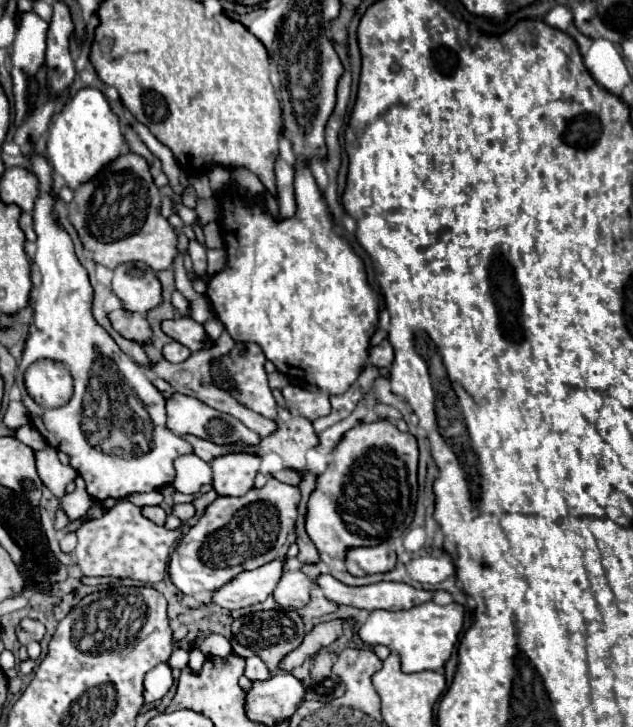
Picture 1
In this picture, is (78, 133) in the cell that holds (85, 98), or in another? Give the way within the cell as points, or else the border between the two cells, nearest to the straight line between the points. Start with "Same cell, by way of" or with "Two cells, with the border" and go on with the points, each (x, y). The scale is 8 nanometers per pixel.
Same cell, by way of (79, 103)

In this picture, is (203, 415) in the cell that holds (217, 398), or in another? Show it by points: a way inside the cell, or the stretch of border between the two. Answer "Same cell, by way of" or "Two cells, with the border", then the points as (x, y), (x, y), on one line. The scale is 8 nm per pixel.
Two cells, with the border (175, 392), (195, 397), (215, 410), (233, 415), (244, 423), (248, 429), (258, 433), (261, 438)

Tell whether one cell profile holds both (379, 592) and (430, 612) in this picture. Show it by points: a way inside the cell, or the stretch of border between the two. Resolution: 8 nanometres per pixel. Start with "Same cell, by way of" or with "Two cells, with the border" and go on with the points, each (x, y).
Two cells, with the border (370, 612), (377, 611), (378, 609), (385, 609), (386, 611), (401, 611), (411, 609), (416, 605), (427, 603), (428, 601), (432, 601)

